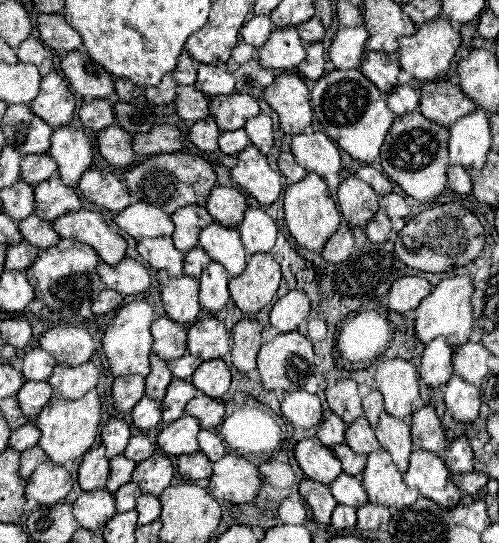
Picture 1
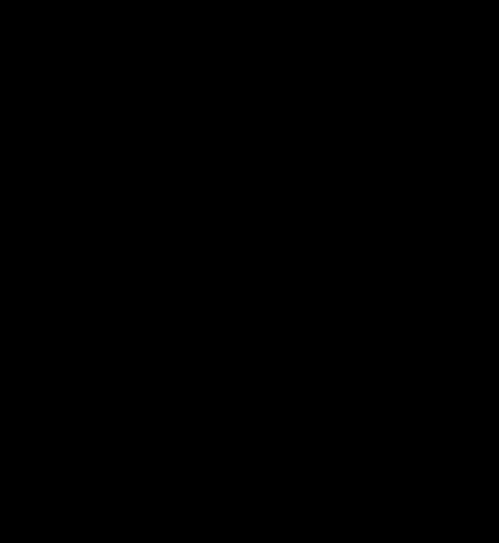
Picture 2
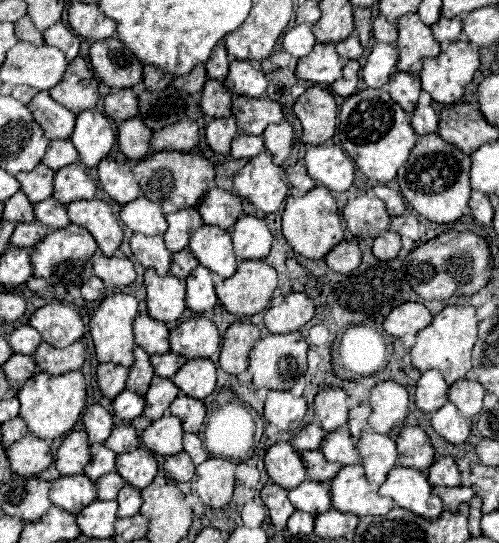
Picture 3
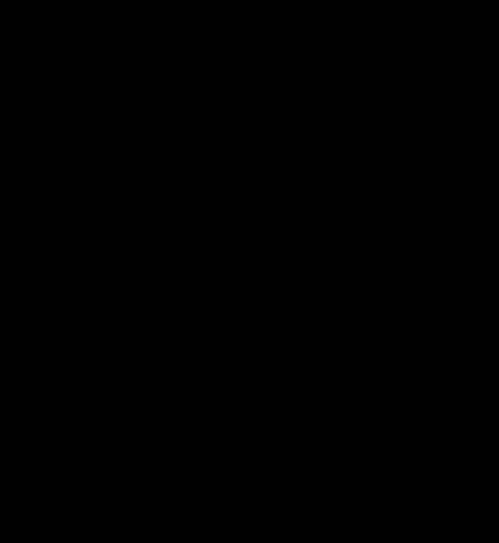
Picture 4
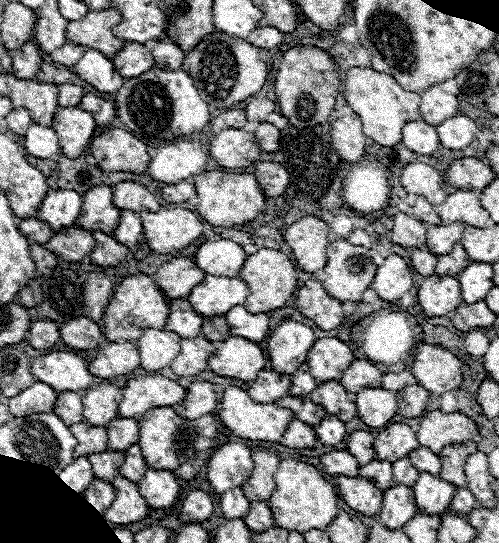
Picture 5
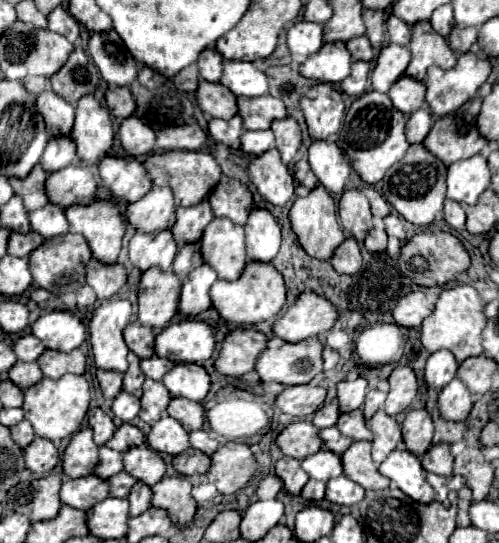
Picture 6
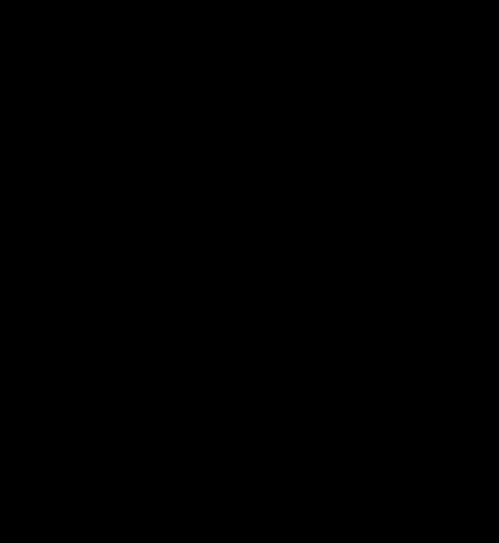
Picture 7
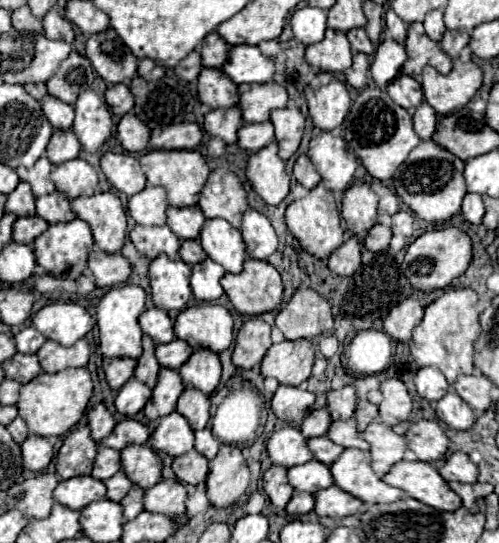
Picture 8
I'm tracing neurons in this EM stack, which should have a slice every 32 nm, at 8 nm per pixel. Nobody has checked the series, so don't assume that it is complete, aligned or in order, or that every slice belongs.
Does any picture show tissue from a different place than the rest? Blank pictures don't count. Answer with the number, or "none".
none

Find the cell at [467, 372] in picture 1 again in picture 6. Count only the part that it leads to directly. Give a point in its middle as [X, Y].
[477, 371]

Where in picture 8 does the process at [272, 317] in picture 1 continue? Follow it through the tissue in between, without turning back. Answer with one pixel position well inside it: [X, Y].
[307, 315]

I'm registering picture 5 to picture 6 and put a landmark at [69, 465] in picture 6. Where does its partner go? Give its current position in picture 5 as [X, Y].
[367, 508]

